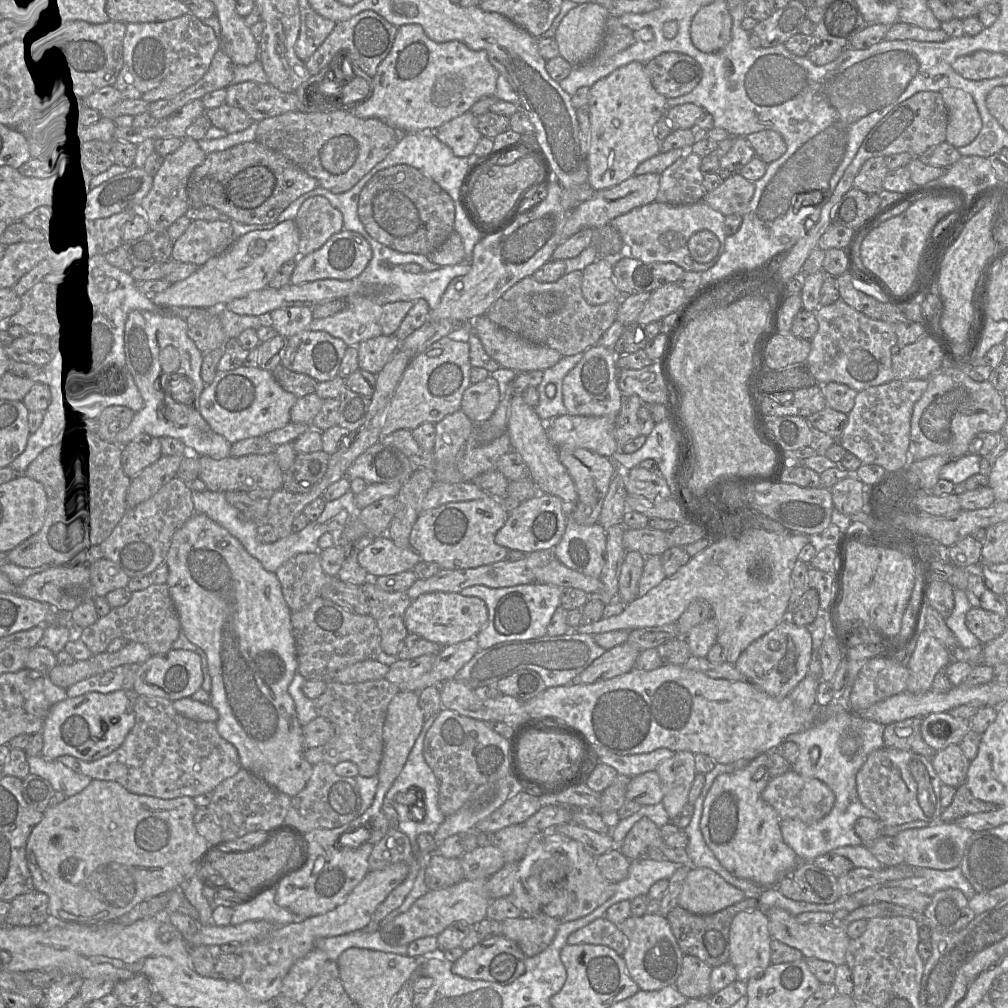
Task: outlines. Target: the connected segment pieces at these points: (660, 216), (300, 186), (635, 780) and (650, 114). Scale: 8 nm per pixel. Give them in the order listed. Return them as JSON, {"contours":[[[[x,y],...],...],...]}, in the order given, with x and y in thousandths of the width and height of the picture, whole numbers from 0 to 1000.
{"contours":[[[[649,199],[609,216],[605,223],[613,229],[626,255],[640,261],[666,260],[680,269],[698,270],[707,265],[719,248],[719,214],[698,199],[685,203],[664,203]]],[[[252,139],[205,153],[187,177],[186,194],[188,206],[208,204],[239,222],[265,222],[273,219],[297,194],[315,185],[314,178],[307,175],[282,154]]],[[[644,765],[628,771],[621,784],[621,795],[629,795],[636,800],[657,796],[658,783],[652,765]]],[[[632,61],[625,62],[624,63],[611,68],[606,73],[593,79],[586,86],[584,86],[583,106],[584,106],[584,119],[585,119],[585,143],[582,153],[583,182],[590,189],[596,189],[614,184],[619,179],[628,175],[631,167],[637,161],[655,152],[655,141],[650,135],[650,124],[652,120],[657,115],[660,114],[660,103],[661,103],[661,96],[654,93],[649,88],[641,72],[640,64]]]]}

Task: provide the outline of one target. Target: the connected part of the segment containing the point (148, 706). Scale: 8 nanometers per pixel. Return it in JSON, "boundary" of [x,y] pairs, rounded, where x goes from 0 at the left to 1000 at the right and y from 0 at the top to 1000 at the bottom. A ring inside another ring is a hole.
{"boundary":[[[135,690],[133,720],[115,744],[93,755],[72,750],[56,754],[91,774],[116,776],[132,788],[171,793],[211,786],[220,775],[240,763],[236,746],[217,729],[212,716],[186,712],[174,704],[171,696],[161,691]]]}

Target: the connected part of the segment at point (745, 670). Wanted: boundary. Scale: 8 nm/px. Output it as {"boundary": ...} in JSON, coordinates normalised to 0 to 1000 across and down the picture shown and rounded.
{"boundary":[[[777,615],[767,625],[747,636],[728,660],[743,677],[762,689],[778,692],[802,670],[805,649],[806,630],[803,623]]]}

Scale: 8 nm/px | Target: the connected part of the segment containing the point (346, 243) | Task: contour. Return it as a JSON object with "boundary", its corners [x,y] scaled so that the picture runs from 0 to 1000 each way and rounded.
{"boundary":[[[340,227],[329,233],[316,247],[297,254],[288,281],[298,283],[317,277],[348,278],[354,276],[369,257],[366,241],[354,230]]]}

